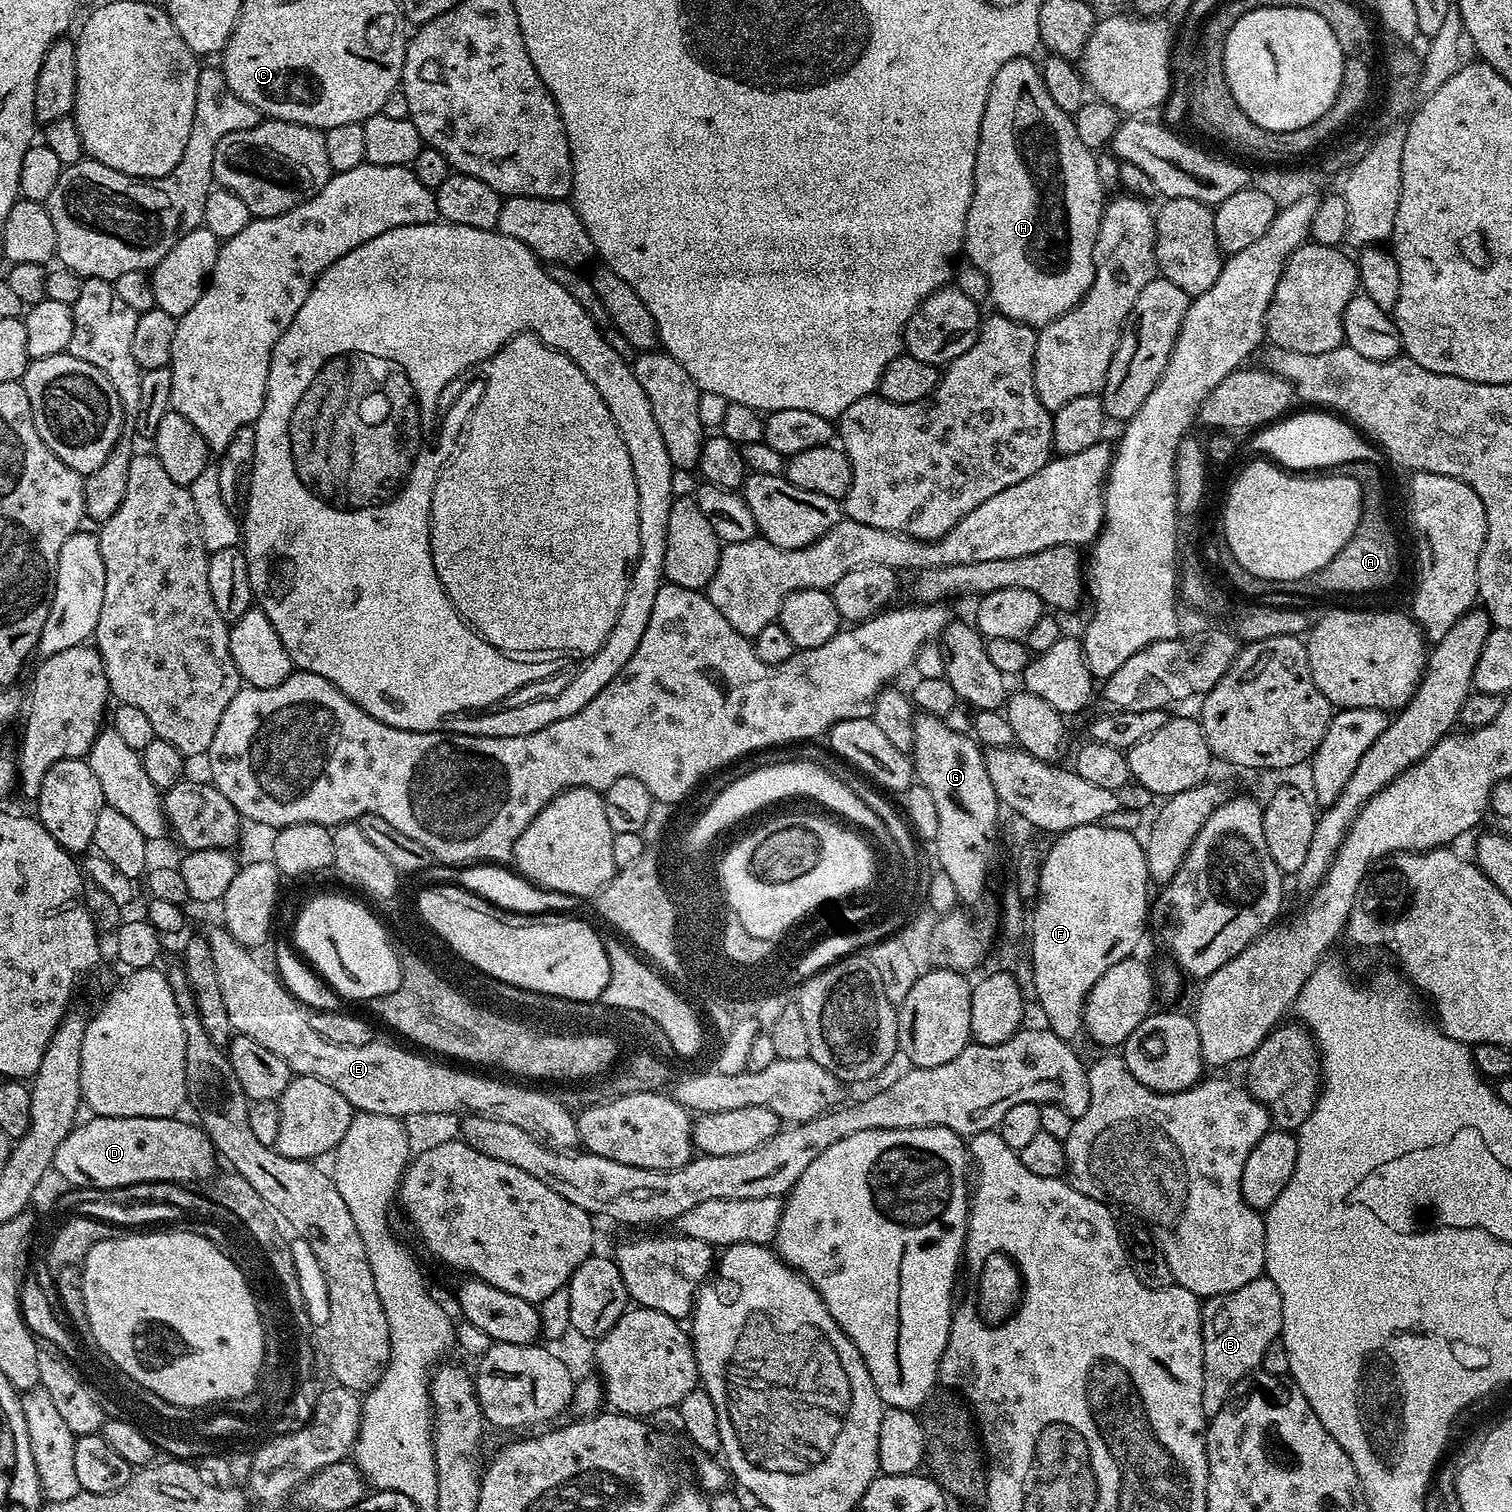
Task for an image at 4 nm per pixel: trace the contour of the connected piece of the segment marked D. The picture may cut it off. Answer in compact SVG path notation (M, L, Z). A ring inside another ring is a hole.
M93 1115L92 1120L77 1123L70 1134L66 1134L66 1138L62 1138L62 1146L58 1146L58 1150L52 1159L52 1168L62 1179L65 1185L75 1186L77 1188L121 1188L122 1186L130 1186L137 1184L143 1180L174 1180L177 1182L196 1182L192 1180L211 1181L212 1177L217 1175L216 1160L218 1161L218 1153L212 1144L211 1138L204 1133L204 1129L195 1123L187 1124L181 1118L173 1118L171 1116L159 1116L158 1118L150 1118L149 1116L97 1116Z

